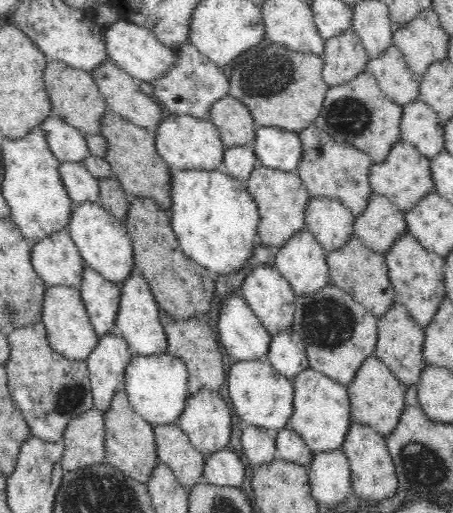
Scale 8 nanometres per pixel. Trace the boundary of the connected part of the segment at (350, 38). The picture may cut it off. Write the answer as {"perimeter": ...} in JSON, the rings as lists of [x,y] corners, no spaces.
{"perimeter":[[[351,28],[325,40],[322,78],[329,86],[342,84],[365,71],[370,59],[358,34]]]}

